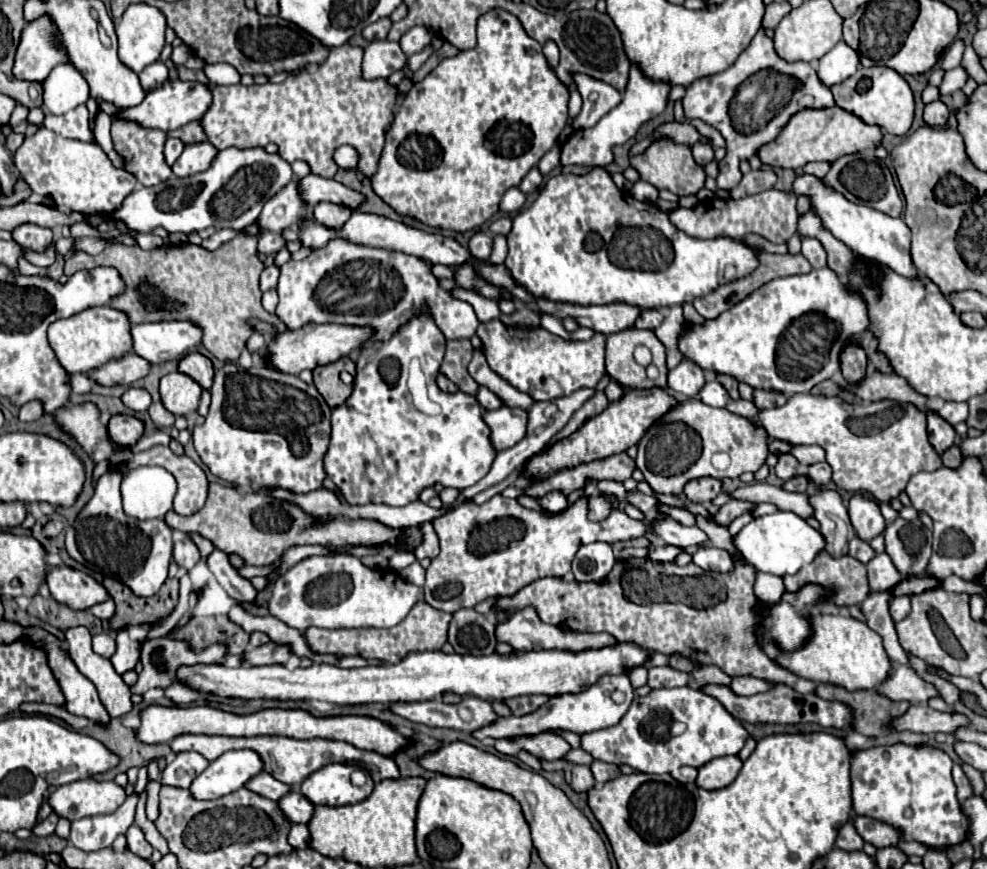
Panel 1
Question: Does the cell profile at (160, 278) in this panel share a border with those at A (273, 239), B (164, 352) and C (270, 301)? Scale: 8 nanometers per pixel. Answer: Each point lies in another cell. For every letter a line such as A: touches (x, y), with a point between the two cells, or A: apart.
A: touches (256, 245)
B: touches (175, 319)
C: touches (263, 306)

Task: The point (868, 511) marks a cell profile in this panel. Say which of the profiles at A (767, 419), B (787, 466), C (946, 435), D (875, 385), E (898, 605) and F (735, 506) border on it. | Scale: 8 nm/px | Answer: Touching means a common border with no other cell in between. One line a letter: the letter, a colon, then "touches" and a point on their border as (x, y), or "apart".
A: touches (865, 494)
B: apart
C: apart
D: apart
E: apart
F: apart

